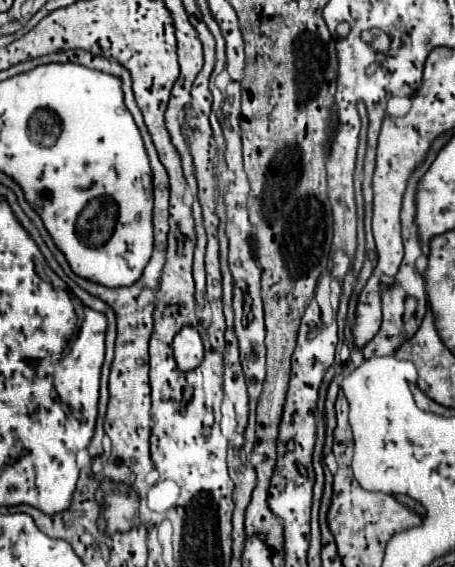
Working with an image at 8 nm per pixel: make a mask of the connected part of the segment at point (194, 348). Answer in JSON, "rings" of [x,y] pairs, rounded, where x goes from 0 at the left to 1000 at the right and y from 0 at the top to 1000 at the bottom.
{"rings":[[[402,575],[380,600],[380,621],[402,656],[433,649],[446,635],[446,600],[437,582],[429,575]]]}

